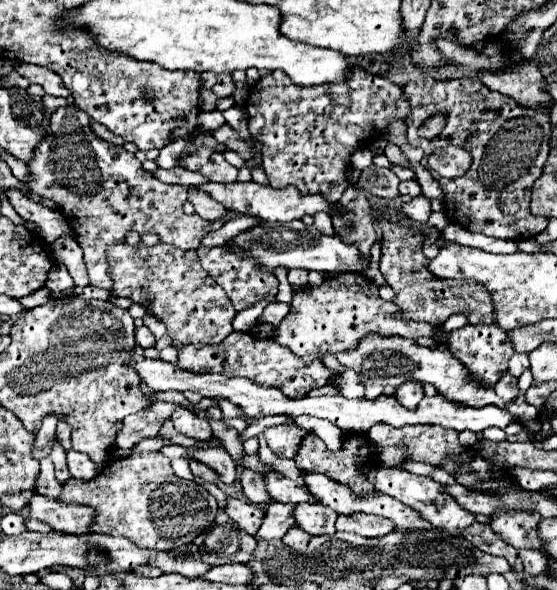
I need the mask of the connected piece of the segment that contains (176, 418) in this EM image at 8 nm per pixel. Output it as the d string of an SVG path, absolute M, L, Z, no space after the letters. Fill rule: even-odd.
M176 408L170 418L178 432L182 432L194 440L208 440L212 434L210 422L206 418L198 418L196 414L192 414L186 408Z

